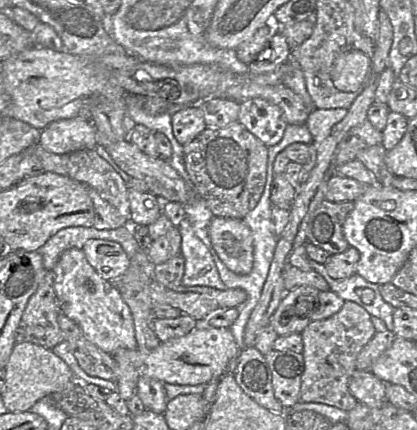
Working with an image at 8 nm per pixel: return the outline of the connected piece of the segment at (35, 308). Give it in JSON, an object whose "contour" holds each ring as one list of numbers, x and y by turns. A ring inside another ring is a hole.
{"contour":[[45,269,45,275,35,293,29,298,16,330,16,343,31,342,52,349,63,342,64,336,58,323,59,301,54,291,54,273]]}

